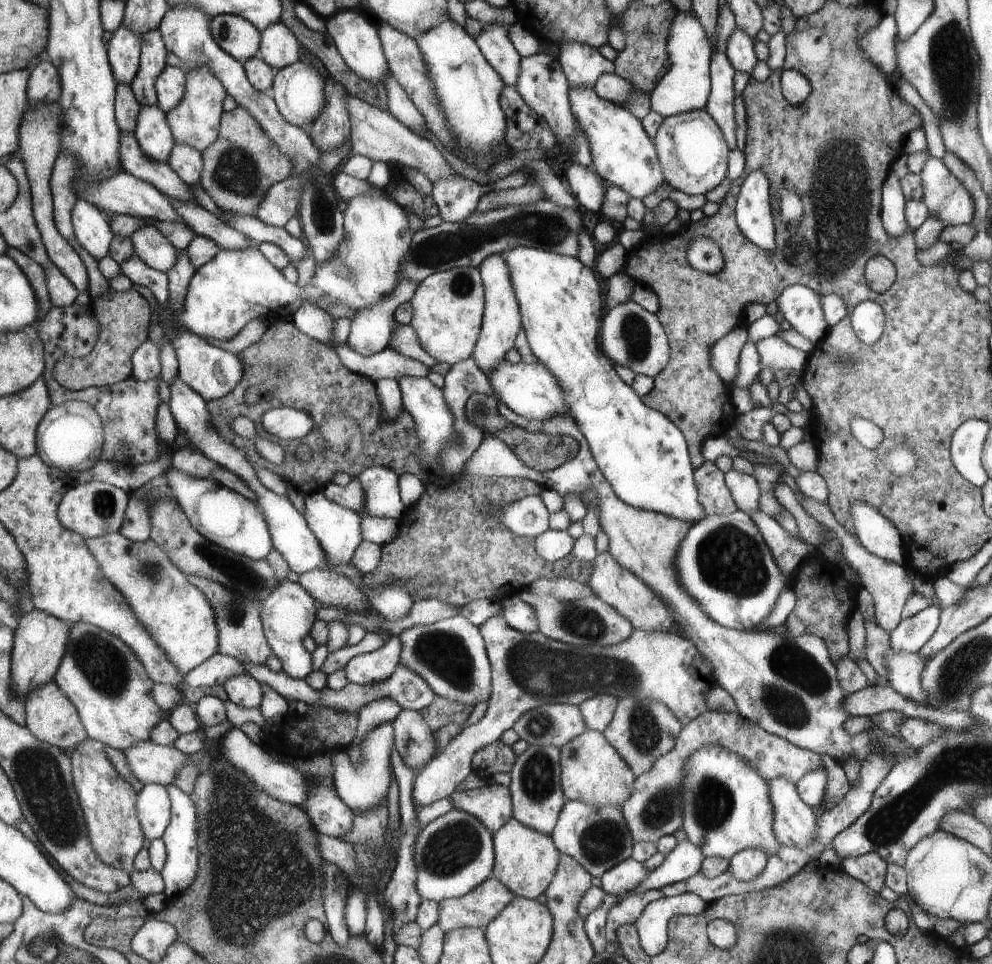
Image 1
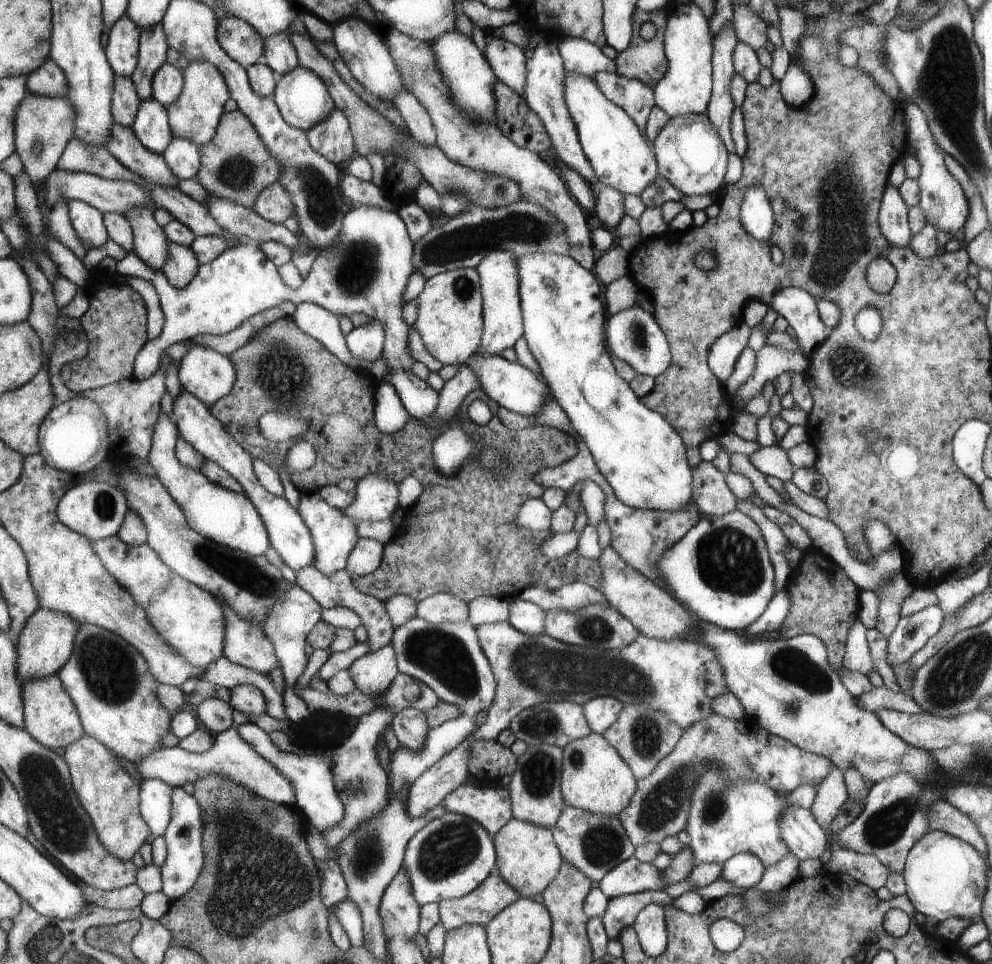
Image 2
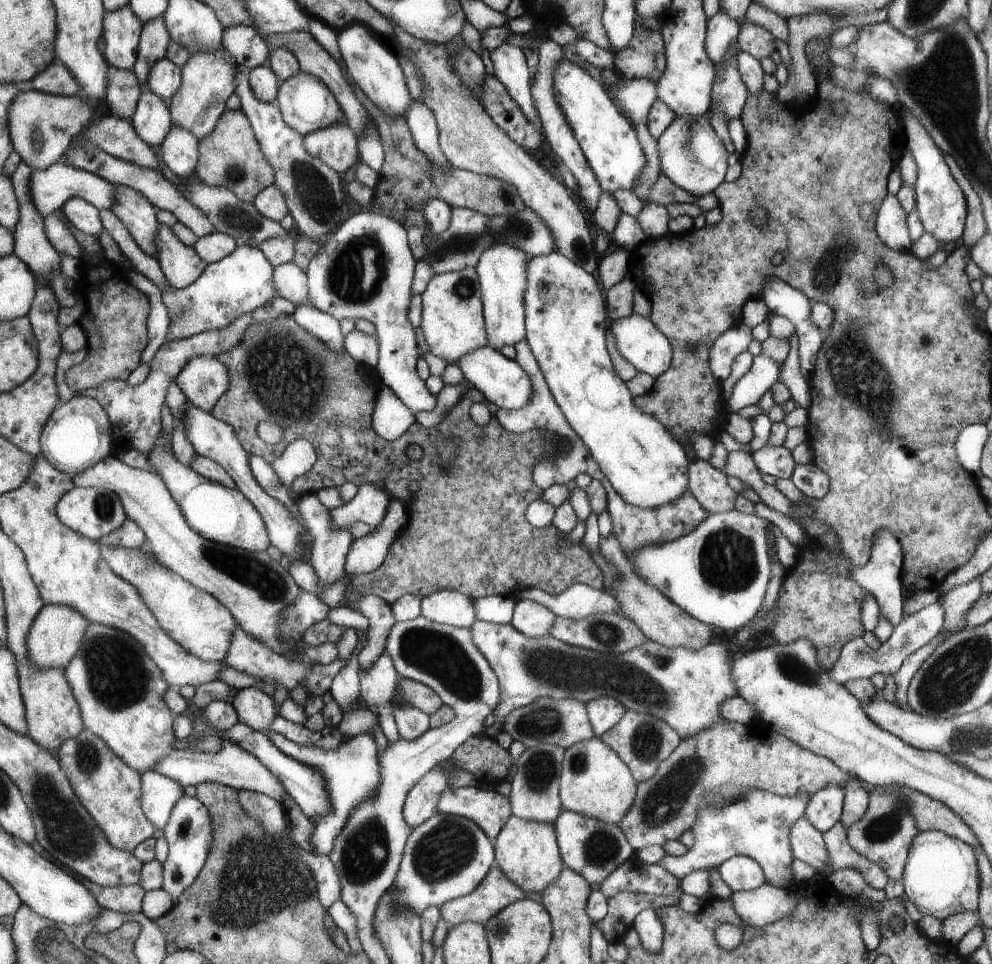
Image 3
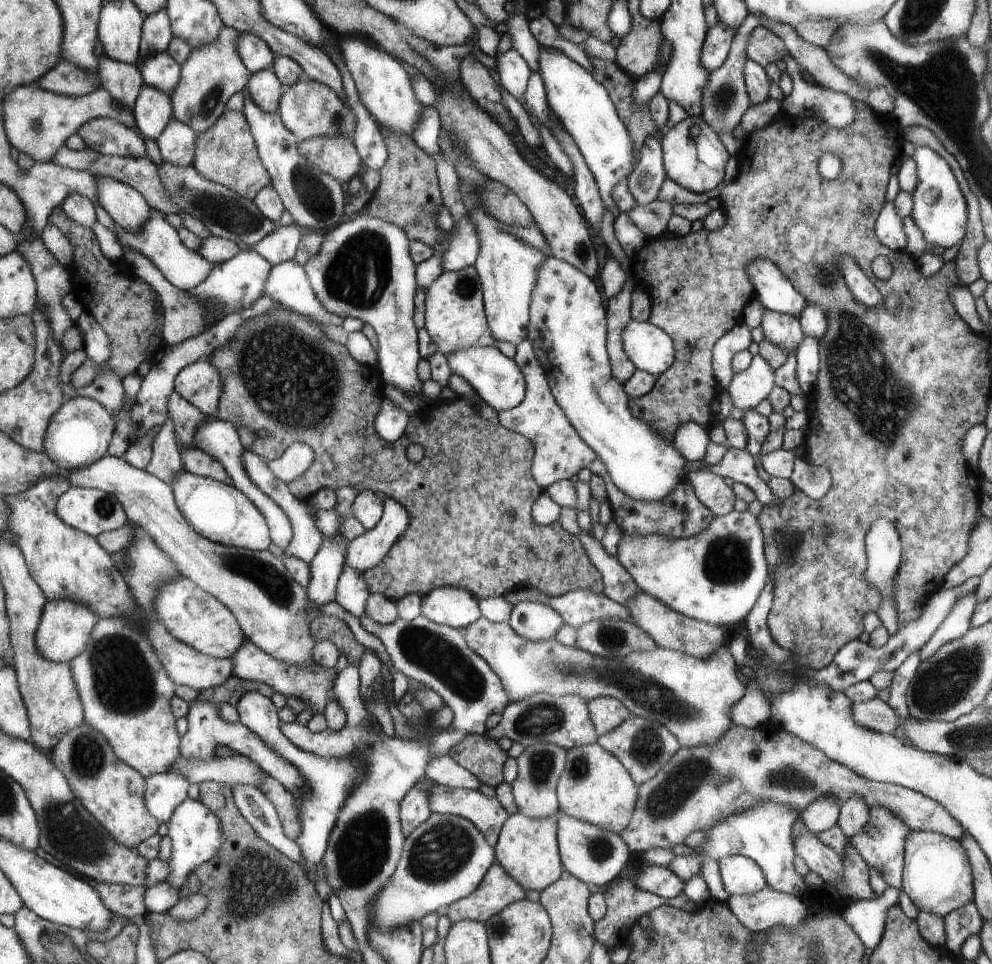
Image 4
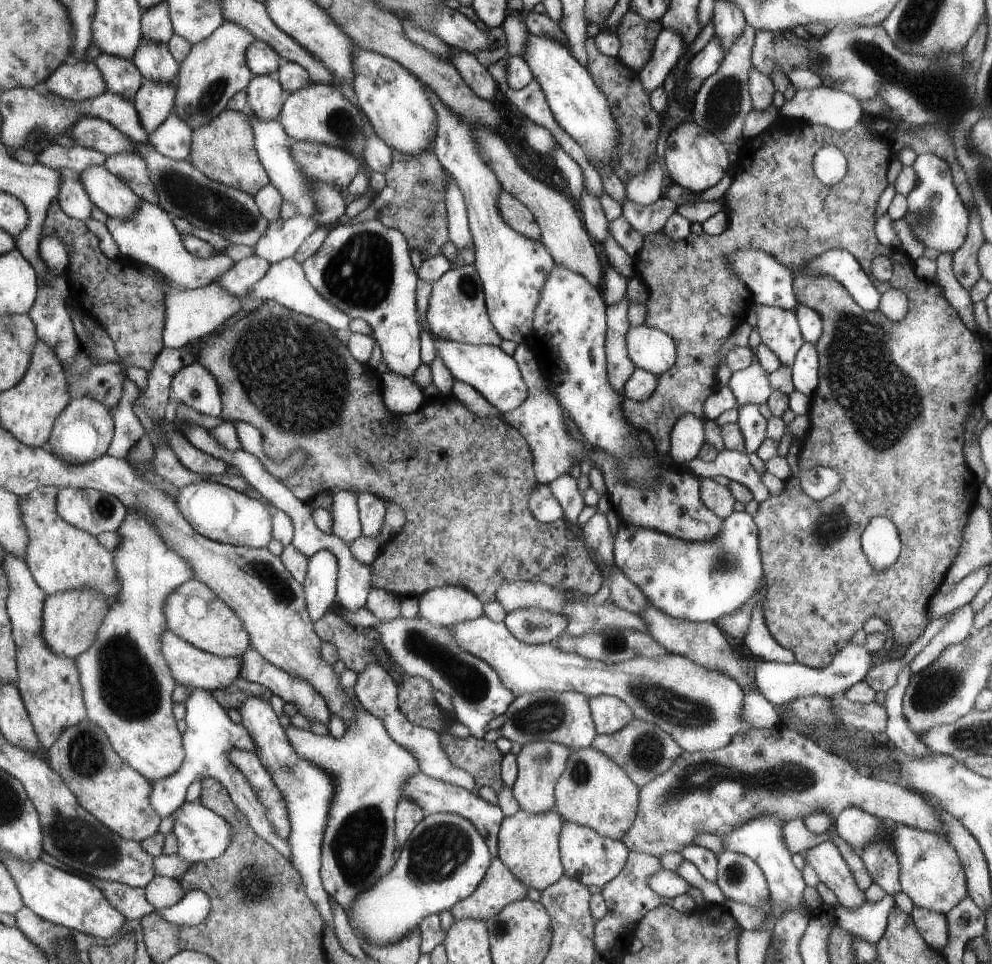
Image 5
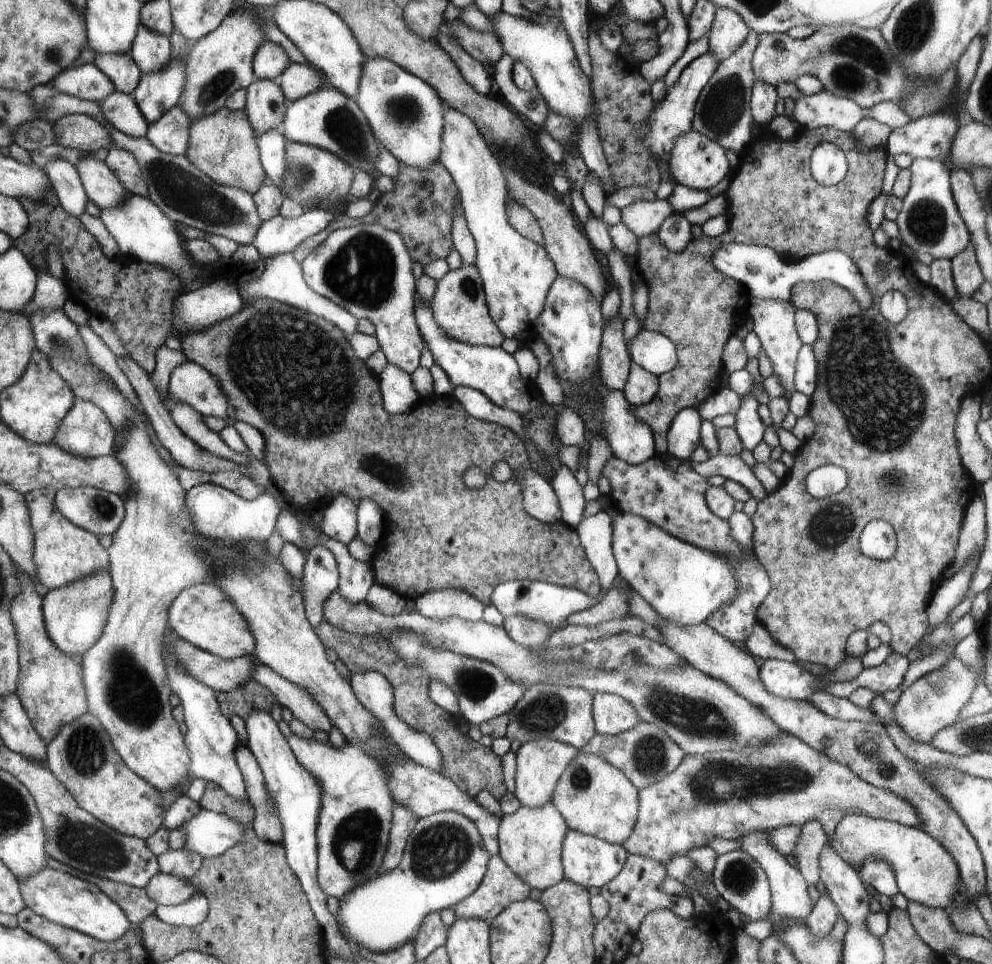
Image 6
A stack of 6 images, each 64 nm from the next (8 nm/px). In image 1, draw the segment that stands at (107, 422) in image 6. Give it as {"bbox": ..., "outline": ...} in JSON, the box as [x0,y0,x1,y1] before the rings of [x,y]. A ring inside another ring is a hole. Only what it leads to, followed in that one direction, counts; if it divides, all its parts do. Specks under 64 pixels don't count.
{"bbox":[38,400,104,471],"outline":[[[72,400],[52,405],[38,428],[38,452],[53,467],[63,470],[86,471],[101,460],[104,452],[104,422],[94,404]]]}

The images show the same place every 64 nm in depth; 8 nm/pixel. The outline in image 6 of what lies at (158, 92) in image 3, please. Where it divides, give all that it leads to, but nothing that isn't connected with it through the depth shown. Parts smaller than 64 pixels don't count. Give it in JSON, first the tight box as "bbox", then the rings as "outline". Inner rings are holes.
{"bbox":[129,25,172,74],"outline":[[[140,25],[129,47],[129,54],[142,74],[165,68],[172,59],[169,36]]]}

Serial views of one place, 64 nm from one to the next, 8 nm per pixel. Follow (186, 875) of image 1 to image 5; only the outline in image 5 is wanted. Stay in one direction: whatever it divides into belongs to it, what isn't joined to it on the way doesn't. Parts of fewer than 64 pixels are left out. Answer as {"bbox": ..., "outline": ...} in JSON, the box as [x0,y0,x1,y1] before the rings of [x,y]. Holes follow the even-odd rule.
{"bbox":[171,801,232,864],"outline":[[[184,801],[174,810],[174,815],[171,831],[176,838],[177,850],[175,855],[178,857],[193,864],[197,861],[217,858],[228,848],[228,844],[232,840],[230,824],[222,816],[205,808],[200,802]]]}

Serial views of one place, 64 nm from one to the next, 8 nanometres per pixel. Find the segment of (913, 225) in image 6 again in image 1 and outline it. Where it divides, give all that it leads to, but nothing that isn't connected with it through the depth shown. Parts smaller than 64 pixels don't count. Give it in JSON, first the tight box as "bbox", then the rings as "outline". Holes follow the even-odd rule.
{"bbox":[920,153,975,227],"outline":[[[927,153],[920,179],[922,201],[929,217],[939,219],[945,227],[970,222],[975,215],[975,201],[961,182],[947,171],[941,158]]]}

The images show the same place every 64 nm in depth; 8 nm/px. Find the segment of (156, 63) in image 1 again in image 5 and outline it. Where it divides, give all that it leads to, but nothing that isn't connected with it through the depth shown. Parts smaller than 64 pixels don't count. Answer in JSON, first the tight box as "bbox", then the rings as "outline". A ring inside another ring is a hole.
{"bbox":[140,1,172,44],"outline":[[[163,1],[155,4],[153,8],[143,10],[140,29],[145,37],[145,42],[167,44],[172,35],[172,22],[168,15],[168,4]]]}

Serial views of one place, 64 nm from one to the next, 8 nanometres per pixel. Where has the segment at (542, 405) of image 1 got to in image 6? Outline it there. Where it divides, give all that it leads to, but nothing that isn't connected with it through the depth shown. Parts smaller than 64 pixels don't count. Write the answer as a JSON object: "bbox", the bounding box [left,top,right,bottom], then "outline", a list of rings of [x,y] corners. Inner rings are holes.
{"bbox":[413,295,533,415],"outline":[[[413,295],[417,328],[423,340],[424,347],[432,352],[433,362],[440,366],[450,380],[453,387],[461,385],[481,392],[502,409],[509,409],[518,415],[533,410],[533,398],[527,390],[527,382],[520,375],[519,365],[516,359],[504,349],[488,347],[485,345],[470,345],[449,338],[445,331],[434,321],[434,312],[430,309],[428,301],[424,301],[419,295]]]}

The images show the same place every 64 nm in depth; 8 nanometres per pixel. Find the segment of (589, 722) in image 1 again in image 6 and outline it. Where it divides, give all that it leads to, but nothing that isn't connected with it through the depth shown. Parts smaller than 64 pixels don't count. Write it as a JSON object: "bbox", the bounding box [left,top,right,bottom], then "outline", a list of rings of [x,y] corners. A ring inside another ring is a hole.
{"bbox":[592,692,641,735],"outline":[[[595,692],[592,715],[596,732],[602,735],[619,735],[641,721],[633,704],[613,693]]]}

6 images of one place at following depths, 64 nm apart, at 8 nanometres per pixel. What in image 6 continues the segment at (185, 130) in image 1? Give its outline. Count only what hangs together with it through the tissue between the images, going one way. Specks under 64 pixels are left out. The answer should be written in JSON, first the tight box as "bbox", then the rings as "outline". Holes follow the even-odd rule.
{"bbox":[177,3,270,122],"outline":[[[243,3],[240,9],[235,9],[232,14],[223,20],[219,27],[214,28],[207,35],[192,42],[187,50],[186,79],[181,100],[177,106],[189,116],[189,122],[213,114],[218,108],[224,106],[227,97],[237,89],[246,89],[253,81],[257,80],[253,69],[252,60],[254,53],[263,42],[264,20],[258,17],[270,16],[270,10],[261,5]]]}

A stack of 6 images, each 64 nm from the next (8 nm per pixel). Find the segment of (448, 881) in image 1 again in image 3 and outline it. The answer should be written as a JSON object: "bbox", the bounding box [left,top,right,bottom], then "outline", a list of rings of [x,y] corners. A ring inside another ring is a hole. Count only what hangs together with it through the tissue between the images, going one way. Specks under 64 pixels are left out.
{"bbox":[391,813,495,914],"outline":[[[434,813],[424,823],[413,828],[413,832],[408,837],[399,866],[400,870],[392,884],[395,892],[391,894],[391,898],[395,898],[395,900],[391,900],[391,904],[399,910],[405,906],[405,908],[411,908],[415,914],[420,914],[421,910],[425,910],[429,906],[439,907],[447,900],[469,895],[469,892],[478,887],[481,880],[488,875],[494,862],[495,845],[473,820],[451,814]]]}

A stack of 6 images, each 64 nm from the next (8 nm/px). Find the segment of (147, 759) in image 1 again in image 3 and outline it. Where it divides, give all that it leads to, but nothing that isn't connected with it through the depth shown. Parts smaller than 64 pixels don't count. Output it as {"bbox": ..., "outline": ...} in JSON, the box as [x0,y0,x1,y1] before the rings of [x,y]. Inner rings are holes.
{"bbox":[149,738,287,803],"outline":[[[225,738],[219,739],[220,748],[215,753],[172,749],[167,756],[159,758],[157,764],[149,768],[149,771],[175,780],[182,788],[188,785],[195,786],[199,782],[215,782],[236,790],[259,792],[263,796],[269,796],[271,800],[277,800],[277,803],[283,800],[283,796],[287,794],[285,788],[251,752],[245,752],[241,744],[233,744],[231,740],[225,740]]]}

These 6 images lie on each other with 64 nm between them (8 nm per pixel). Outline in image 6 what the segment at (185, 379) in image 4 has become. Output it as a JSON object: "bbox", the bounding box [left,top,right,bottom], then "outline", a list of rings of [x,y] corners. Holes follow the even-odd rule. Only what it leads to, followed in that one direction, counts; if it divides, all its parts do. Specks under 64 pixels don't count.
{"bbox":[167,361,232,424],"outline":[[[183,361],[175,367],[169,375],[167,394],[169,399],[190,404],[203,418],[215,417],[225,419],[227,424],[232,423],[229,419],[229,408],[227,399],[222,392],[216,377],[195,361]]]}

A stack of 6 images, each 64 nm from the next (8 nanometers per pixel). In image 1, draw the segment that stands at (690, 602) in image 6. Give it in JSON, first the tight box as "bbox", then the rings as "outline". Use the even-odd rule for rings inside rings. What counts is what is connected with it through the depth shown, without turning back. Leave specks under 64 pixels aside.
{"bbox":[672,509,791,631],"outline":[[[736,509],[731,514],[728,515],[705,515],[703,518],[700,518],[698,521],[695,521],[687,534],[683,539],[680,540],[678,544],[676,555],[674,556],[674,561],[672,562],[675,572],[677,574],[677,580],[680,586],[684,591],[700,606],[701,612],[704,612],[713,622],[716,622],[718,625],[728,629],[735,629],[736,631],[751,631],[757,629],[758,624],[767,616],[769,610],[773,604],[775,604],[775,599],[782,588],[790,588],[791,577],[786,579],[779,570],[777,564],[771,556],[769,547],[765,544],[763,537],[755,523],[750,519],[750,516],[747,513],[744,513],[742,510]]]}

